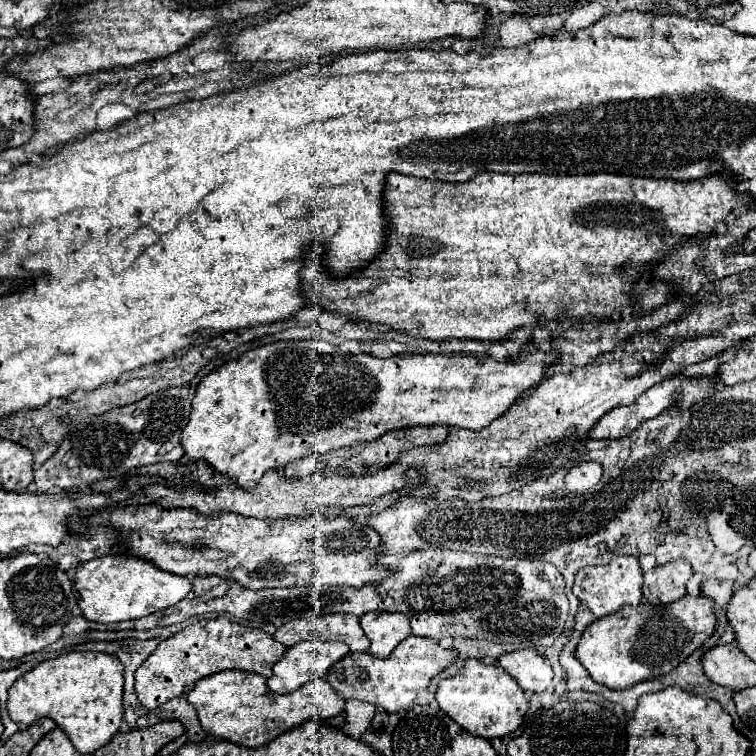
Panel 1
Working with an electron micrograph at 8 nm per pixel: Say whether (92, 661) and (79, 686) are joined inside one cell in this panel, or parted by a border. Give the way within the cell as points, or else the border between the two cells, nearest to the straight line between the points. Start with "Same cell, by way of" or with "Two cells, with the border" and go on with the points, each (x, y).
Same cell, by way of (93, 677)

